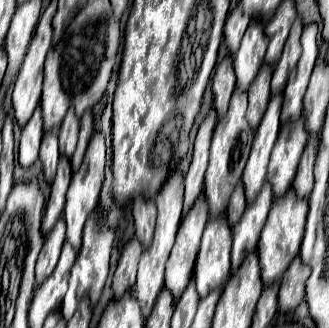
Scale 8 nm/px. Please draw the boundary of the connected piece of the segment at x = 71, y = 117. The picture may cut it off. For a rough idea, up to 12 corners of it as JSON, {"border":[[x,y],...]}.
{"border":[[70,108],[60,126],[60,152],[72,156],[78,118]]}

